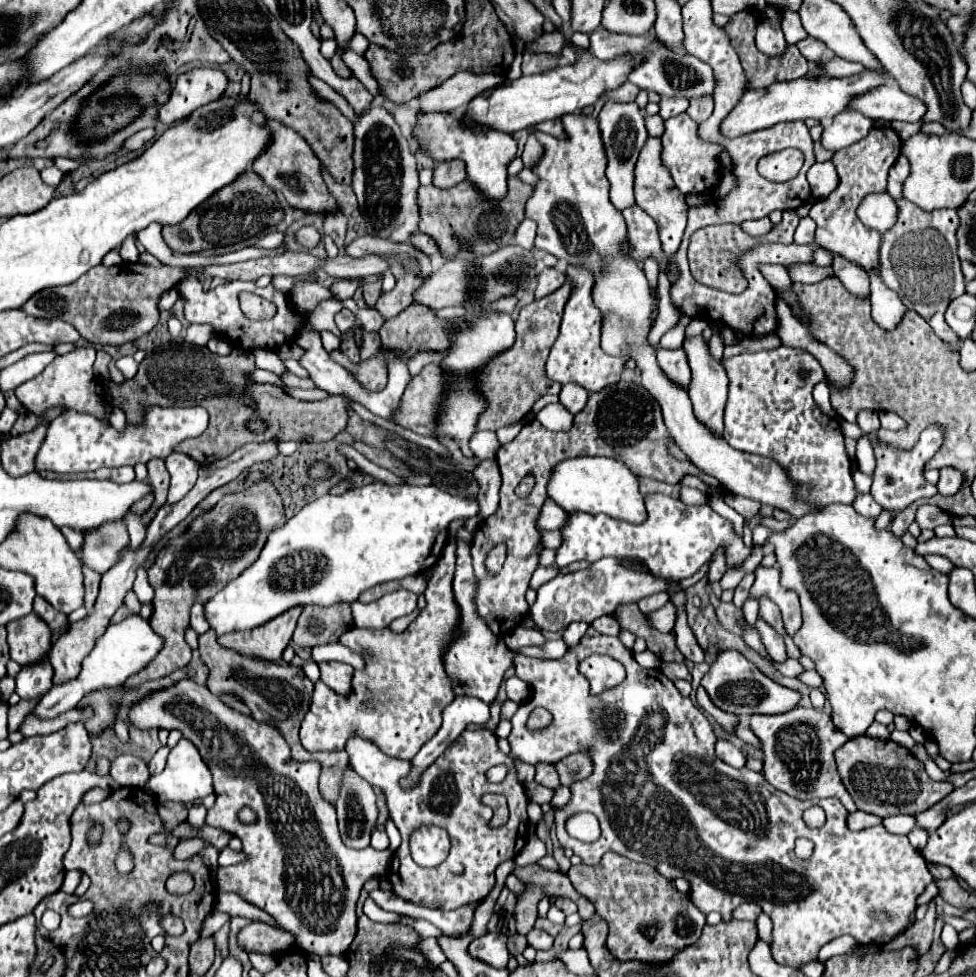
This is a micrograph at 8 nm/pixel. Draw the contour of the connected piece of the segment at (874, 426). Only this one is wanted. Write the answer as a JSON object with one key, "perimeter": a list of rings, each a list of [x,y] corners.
{"perimeter":[[[860,410],[856,422],[858,422],[858,426],[862,428],[862,432],[866,432],[866,434],[872,432],[872,430],[878,430],[878,428],[880,428],[878,412],[872,412],[872,410]]]}

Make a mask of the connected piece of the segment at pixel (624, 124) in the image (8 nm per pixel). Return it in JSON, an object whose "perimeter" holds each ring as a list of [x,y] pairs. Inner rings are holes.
{"perimeter":[[[606,102],[600,116],[598,116],[598,122],[600,122],[600,136],[602,136],[602,142],[606,148],[606,158],[608,158],[606,178],[610,180],[610,200],[622,212],[622,210],[636,204],[636,200],[634,200],[634,166],[636,166],[642,146],[648,140],[644,116],[636,104],[610,104],[610,102]]]}

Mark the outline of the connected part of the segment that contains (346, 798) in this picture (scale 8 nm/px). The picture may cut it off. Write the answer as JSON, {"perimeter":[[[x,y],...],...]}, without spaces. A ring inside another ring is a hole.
{"perimeter":[[[346,768],[334,806],[338,812],[342,842],[348,848],[366,848],[366,834],[372,832],[378,816],[372,786],[352,768]]]}

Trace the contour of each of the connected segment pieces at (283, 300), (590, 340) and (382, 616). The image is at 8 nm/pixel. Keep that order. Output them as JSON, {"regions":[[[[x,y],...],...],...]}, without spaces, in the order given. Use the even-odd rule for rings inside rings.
{"regions":[[[[188,280],[188,282],[182,282],[176,286],[176,290],[184,296],[186,300],[186,306],[184,306],[184,314],[186,314],[186,320],[188,322],[196,322],[196,324],[210,324],[214,326],[220,334],[228,336],[236,346],[240,348],[246,348],[250,350],[252,346],[262,346],[262,348],[268,348],[268,350],[274,350],[276,346],[288,342],[290,338],[294,338],[296,334],[296,324],[298,324],[298,314],[292,314],[290,312],[290,300],[286,296],[282,296],[282,292],[274,290],[272,286],[266,286],[264,290],[258,288],[254,282],[242,282],[242,280],[236,280],[236,282],[226,282],[226,284],[220,284],[216,290],[202,290],[202,284],[198,280]],[[242,290],[248,290],[248,292],[254,292],[258,296],[268,296],[266,300],[274,302],[278,306],[278,312],[270,318],[270,320],[262,320],[262,322],[250,322],[248,318],[244,318],[244,312],[240,310],[240,304],[238,304],[238,294]]],[[[568,266],[566,276],[570,282],[574,280],[574,286],[570,292],[570,300],[566,302],[566,308],[564,308],[560,336],[554,342],[550,356],[548,356],[546,374],[552,380],[558,380],[560,384],[576,382],[584,390],[596,392],[596,390],[602,390],[604,386],[616,384],[620,380],[624,360],[614,358],[614,356],[606,356],[600,348],[602,314],[598,312],[598,308],[594,308],[594,302],[590,300],[590,288],[594,286],[594,280],[590,280],[590,272],[582,272],[582,268],[570,268]]],[[[396,590],[386,596],[382,596],[376,602],[362,604],[352,602],[352,616],[356,628],[388,628],[388,624],[400,616],[410,614],[416,610],[416,594],[408,590]]]]}

